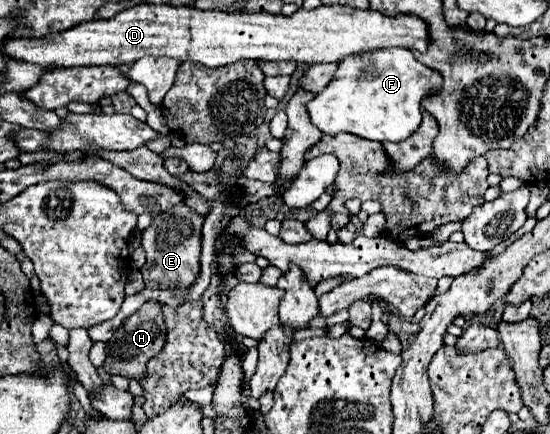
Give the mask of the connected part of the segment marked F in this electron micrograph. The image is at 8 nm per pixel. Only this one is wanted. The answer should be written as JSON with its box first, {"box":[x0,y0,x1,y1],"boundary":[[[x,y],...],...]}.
{"box":[309,49,441,141],"boundary":[[[379,49],[371,53],[359,53],[343,59],[333,81],[309,101],[311,121],[327,135],[347,131],[371,141],[405,141],[421,125],[421,101],[441,89],[441,75],[435,69],[429,69],[423,63],[417,63],[409,49]]]}

